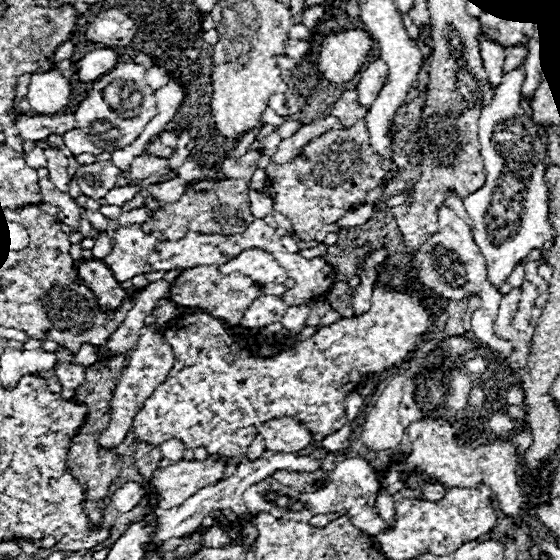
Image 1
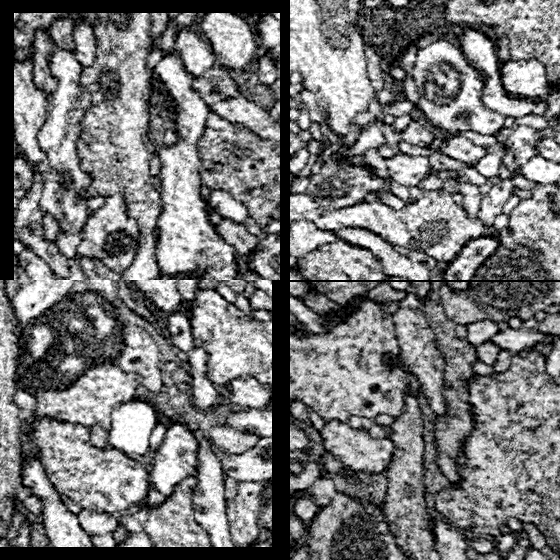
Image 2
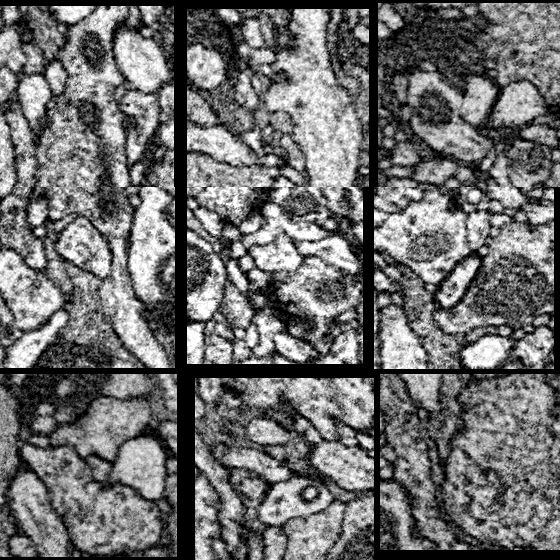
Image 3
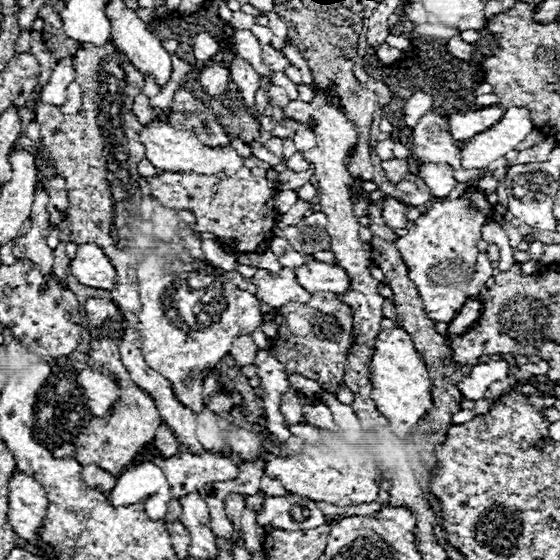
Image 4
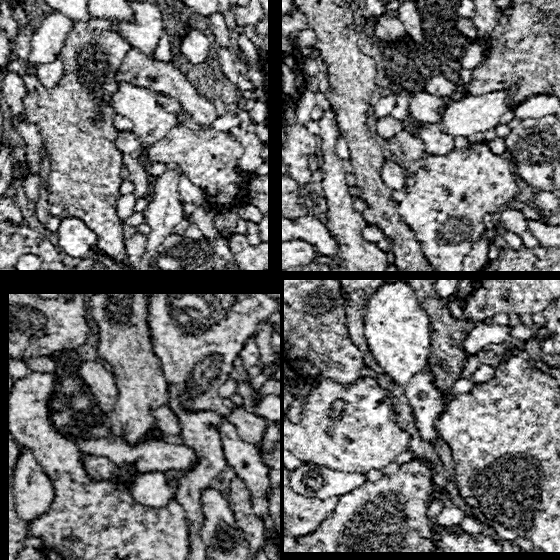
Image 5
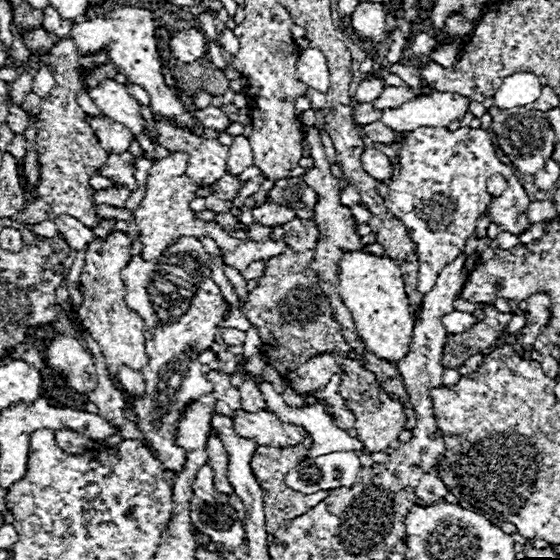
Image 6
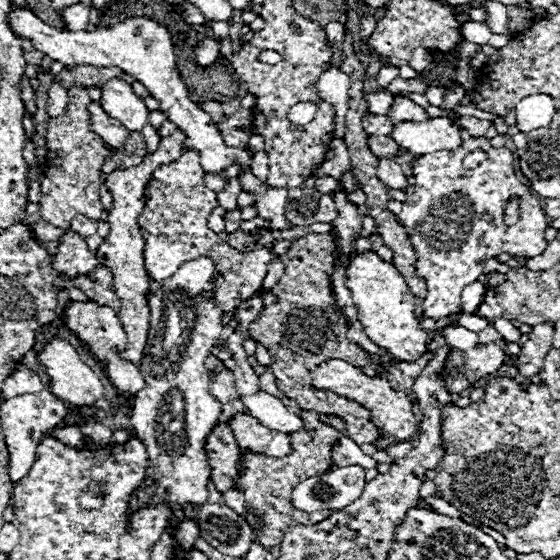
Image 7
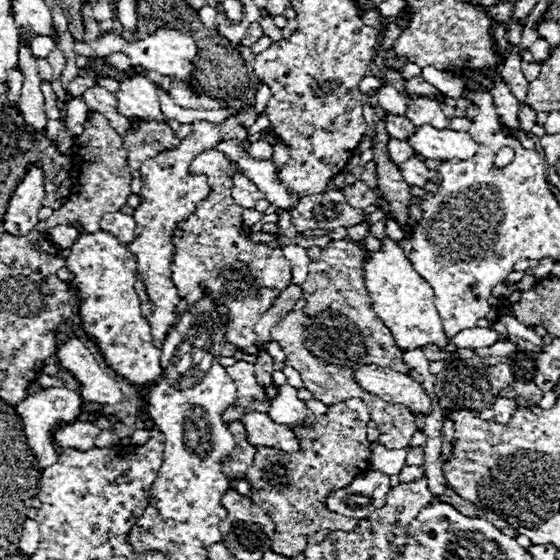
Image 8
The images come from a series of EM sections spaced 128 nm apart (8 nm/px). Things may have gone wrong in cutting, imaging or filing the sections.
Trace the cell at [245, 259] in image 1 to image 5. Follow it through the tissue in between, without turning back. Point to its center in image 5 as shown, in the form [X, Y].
[255, 260]

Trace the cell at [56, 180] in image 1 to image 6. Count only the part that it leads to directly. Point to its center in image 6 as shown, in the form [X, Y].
[525, 134]

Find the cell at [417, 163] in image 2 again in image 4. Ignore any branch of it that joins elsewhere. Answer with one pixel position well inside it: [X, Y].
[395, 214]

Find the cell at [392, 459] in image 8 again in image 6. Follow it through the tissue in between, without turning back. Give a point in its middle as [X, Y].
[328, 437]

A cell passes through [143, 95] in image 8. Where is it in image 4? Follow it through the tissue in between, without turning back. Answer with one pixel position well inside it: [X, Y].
[173, 151]

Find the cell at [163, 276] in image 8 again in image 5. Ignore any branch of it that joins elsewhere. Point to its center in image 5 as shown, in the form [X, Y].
[120, 306]

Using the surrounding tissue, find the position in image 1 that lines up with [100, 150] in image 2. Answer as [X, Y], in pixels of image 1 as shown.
[473, 171]

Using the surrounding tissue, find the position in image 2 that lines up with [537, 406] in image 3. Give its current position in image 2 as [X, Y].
[532, 398]

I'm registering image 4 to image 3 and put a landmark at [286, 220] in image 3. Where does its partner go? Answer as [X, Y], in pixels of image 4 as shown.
[298, 253]

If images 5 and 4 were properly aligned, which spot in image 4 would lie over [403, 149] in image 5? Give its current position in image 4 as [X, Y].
[404, 184]

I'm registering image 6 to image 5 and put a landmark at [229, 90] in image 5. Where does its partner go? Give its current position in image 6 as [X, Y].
[224, 88]

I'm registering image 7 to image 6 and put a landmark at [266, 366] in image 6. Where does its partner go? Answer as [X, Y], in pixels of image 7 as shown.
[274, 380]

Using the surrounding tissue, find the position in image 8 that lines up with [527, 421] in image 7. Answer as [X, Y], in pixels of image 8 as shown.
[551, 428]

